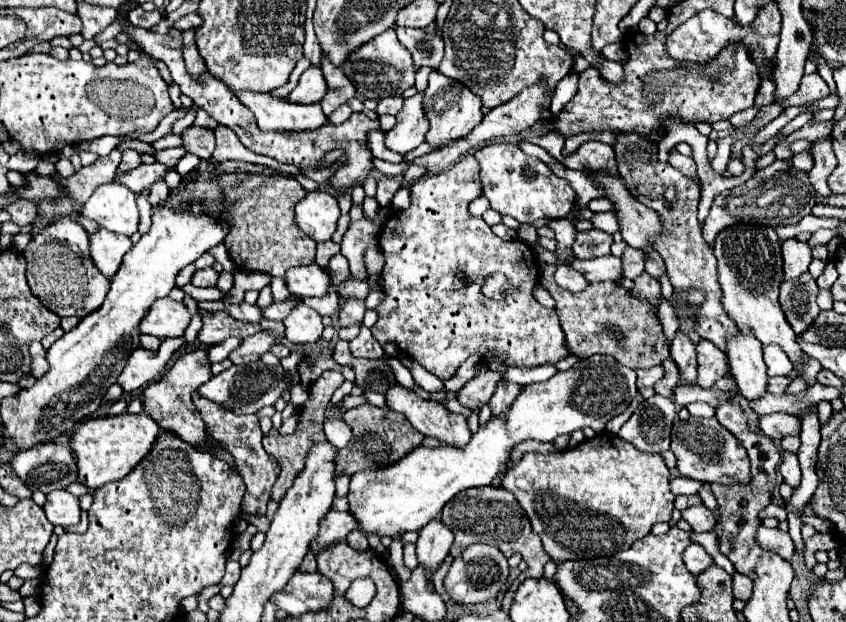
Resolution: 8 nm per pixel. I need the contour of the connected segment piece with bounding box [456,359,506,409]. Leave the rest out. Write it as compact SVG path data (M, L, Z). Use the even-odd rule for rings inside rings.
M500 359L484 361L480 365L480 373L458 391L458 397L456 397L458 403L468 409L474 409L474 407L482 409L494 395L496 385L504 373L506 373L506 367L500 363Z

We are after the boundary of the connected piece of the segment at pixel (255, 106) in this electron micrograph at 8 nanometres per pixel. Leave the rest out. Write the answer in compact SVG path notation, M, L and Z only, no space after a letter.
M238 91L236 97L256 115L258 127L264 131L314 131L328 123L318 103L296 105L254 91Z

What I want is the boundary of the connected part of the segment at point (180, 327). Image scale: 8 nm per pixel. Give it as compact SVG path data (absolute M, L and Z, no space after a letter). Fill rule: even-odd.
M170 297L158 299L150 311L140 321L140 333L150 333L156 337L180 337L190 323L190 315L184 303L172 301Z

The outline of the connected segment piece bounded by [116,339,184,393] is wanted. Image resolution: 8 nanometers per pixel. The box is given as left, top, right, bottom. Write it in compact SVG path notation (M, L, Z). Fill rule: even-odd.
M164 339L158 353L146 351L142 347L134 349L132 355L128 357L122 373L118 375L116 383L126 393L132 393L132 391L140 389L142 385L154 381L156 377L160 377L166 371L166 365L170 363L174 351L180 349L182 345L184 345L182 339Z

